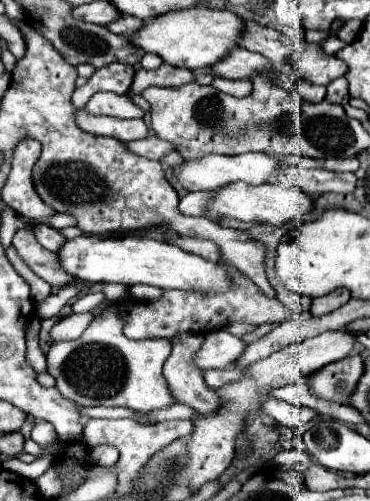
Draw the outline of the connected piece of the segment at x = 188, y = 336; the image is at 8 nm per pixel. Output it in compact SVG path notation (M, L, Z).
M177 333L177 335L173 337L173 351L171 351L171 357L169 357L167 363L165 363L163 373L165 373L165 379L167 379L167 383L169 383L175 399L177 399L179 403L189 405L189 407L197 409L197 411L203 413L203 415L213 415L213 413L219 411L219 405L221 405L223 401L221 401L221 397L219 397L215 391L211 391L211 389L205 385L203 375L201 375L201 369L193 363L195 353L197 353L197 351L201 349L201 345L203 345L203 339L205 339L203 333Z

